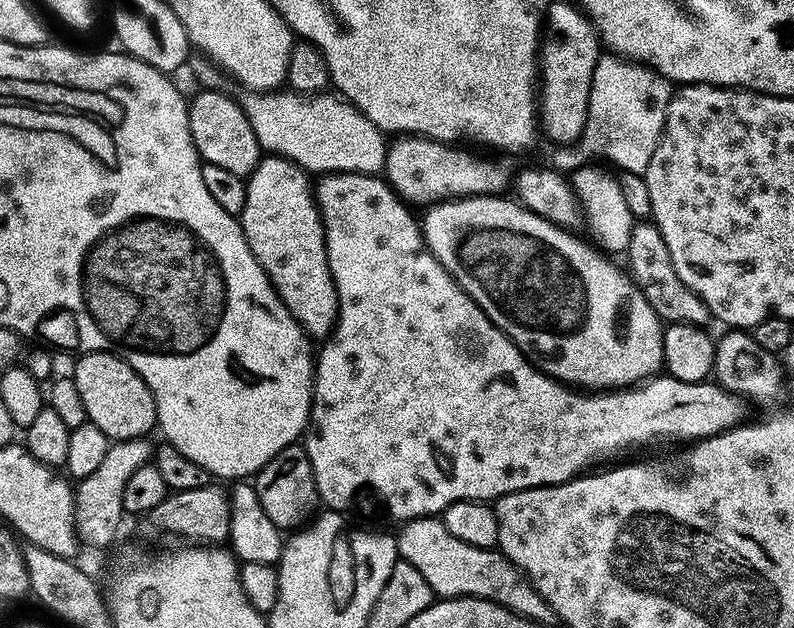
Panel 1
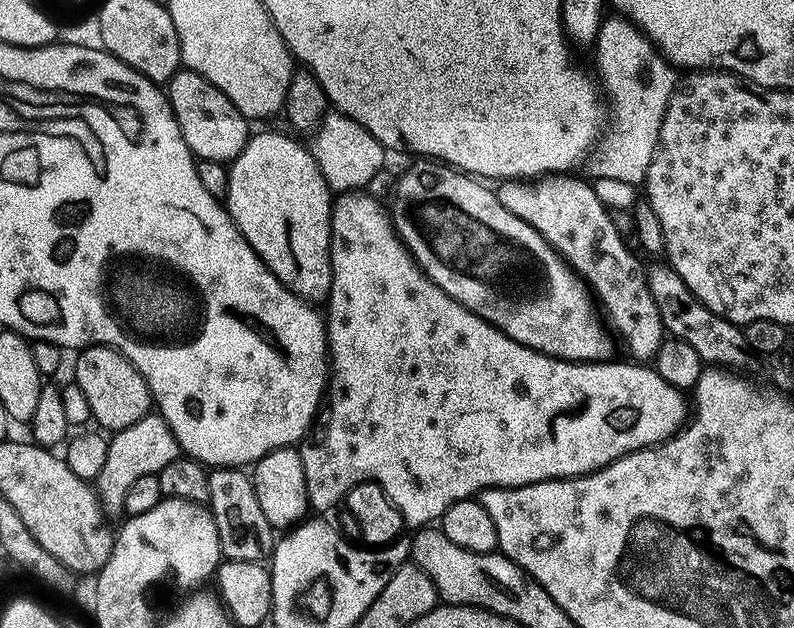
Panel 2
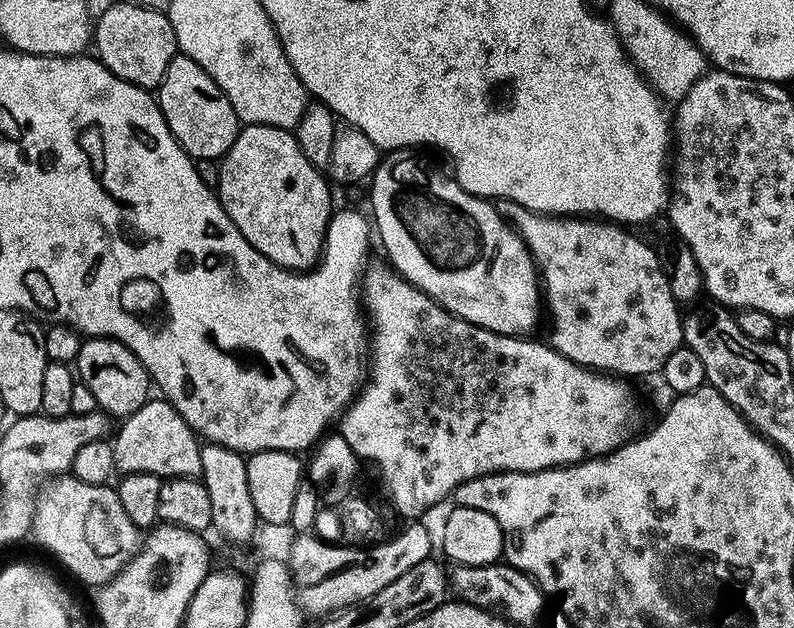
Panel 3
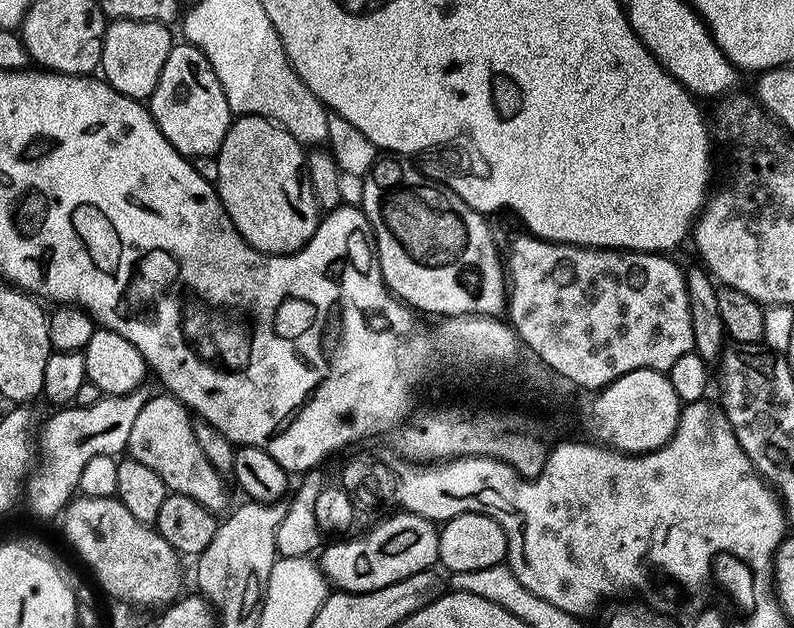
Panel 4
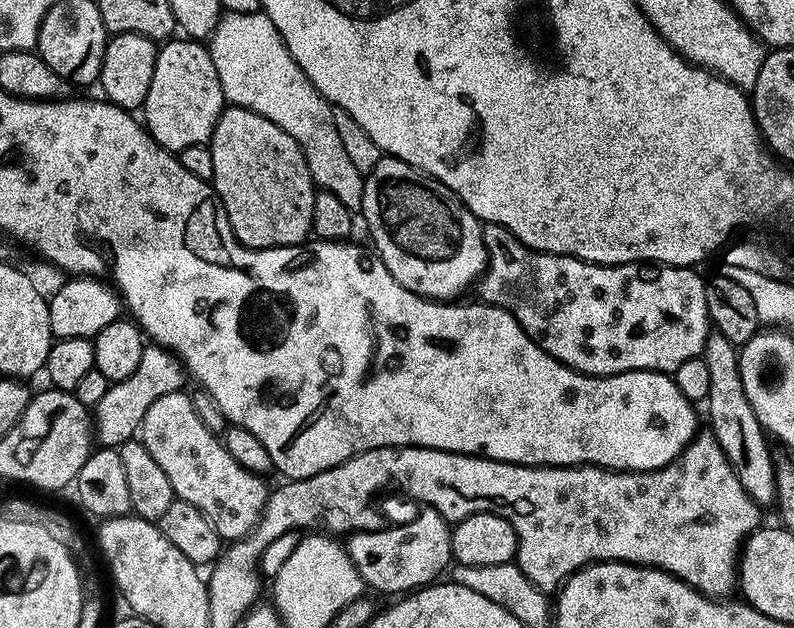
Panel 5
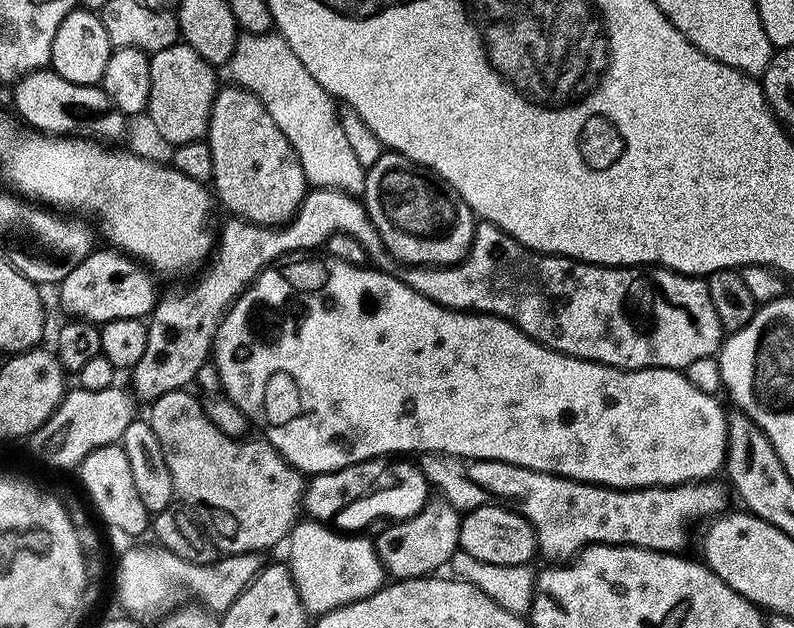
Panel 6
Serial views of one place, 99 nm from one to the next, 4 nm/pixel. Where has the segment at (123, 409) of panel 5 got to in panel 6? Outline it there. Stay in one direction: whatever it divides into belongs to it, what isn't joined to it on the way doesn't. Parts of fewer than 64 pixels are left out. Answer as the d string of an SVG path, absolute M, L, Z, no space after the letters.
M312 188L305 192L299 210L286 224L269 226L228 218L224 229L221 232L219 229L215 237L214 255L207 261L192 288L184 288L165 300L164 297L157 299L150 313L146 351L130 370L131 391L137 397L145 396L145 401L151 402L167 392L187 389L195 381L198 370L202 370L202 366L210 360L216 327L223 322L224 315L257 274L289 254L316 250L319 244L320 247L327 245L328 239L338 232L358 238L358 242L362 242L368 251L369 261L381 272L397 271L398 262L386 250L374 222L368 216L367 208L357 197L336 192L333 188Z

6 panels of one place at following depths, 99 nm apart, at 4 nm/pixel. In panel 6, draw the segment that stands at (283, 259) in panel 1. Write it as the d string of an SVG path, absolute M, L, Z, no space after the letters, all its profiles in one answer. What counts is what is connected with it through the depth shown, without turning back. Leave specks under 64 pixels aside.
M239 86L221 87L217 91L214 102L212 103L212 113L210 114L210 122L208 123L208 131L206 139L210 146L210 154L214 154L214 174L211 178L211 183L216 184L214 187L214 196L217 201L220 200L229 208L233 217L241 220L249 220L252 224L266 224L269 226L279 226L288 223L295 216L300 208L300 203L304 201L304 193L309 191L310 185L308 179L304 176L304 171L300 165L298 154L290 146L290 142L286 138L286 134L282 134L282 130L278 130L278 122L274 122L274 118L270 118L270 114L266 110L266 106L262 106L262 102L254 94L250 94L247 90Z

